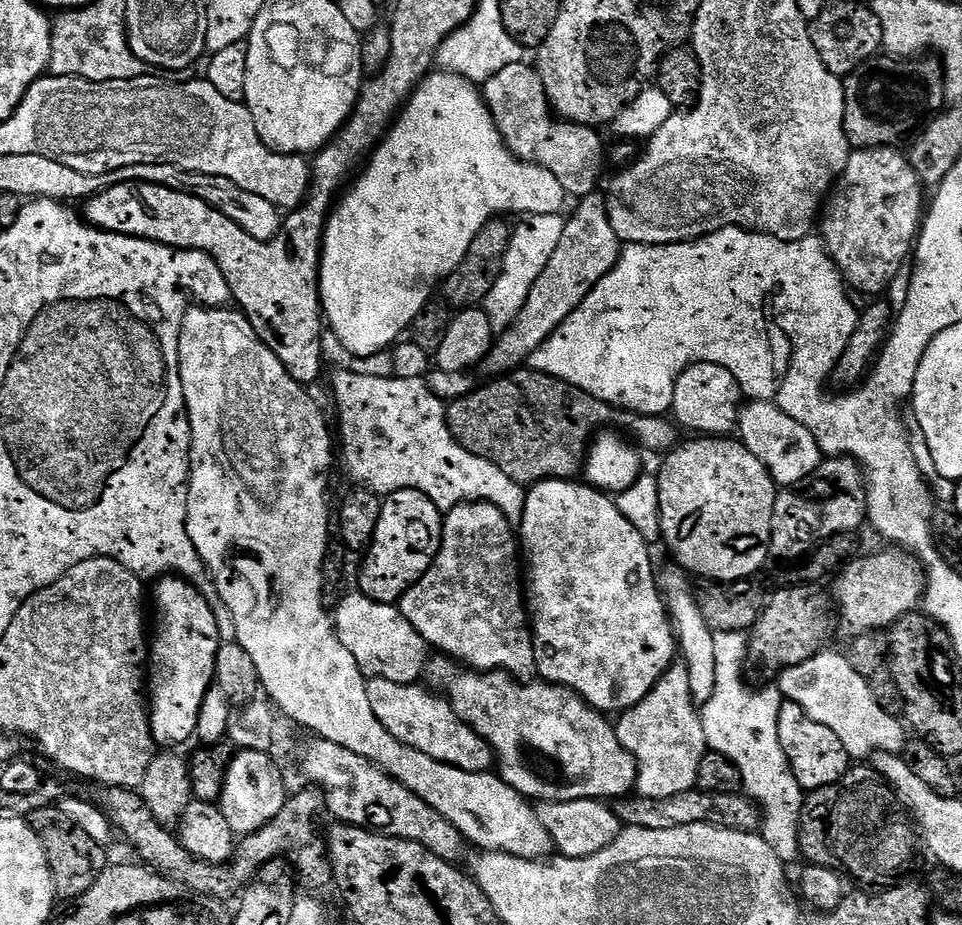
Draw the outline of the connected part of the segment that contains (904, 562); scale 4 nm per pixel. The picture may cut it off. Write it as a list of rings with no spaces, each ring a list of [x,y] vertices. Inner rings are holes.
[[[888,550],[892,552],[876,552],[873,556],[861,555],[848,561],[843,568],[835,573],[836,585],[830,588],[830,595],[838,609],[839,623],[845,630],[858,637],[864,632],[878,632],[891,629],[903,616],[917,611],[921,607],[926,587],[926,573],[923,564],[903,550]]]

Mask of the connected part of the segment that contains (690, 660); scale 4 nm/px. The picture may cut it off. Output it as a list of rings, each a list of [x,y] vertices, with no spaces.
[[[671,565],[672,568],[663,572],[658,578],[661,593],[668,605],[670,617],[673,619],[673,627],[677,634],[678,648],[683,660],[687,665],[687,673],[690,675],[691,697],[697,707],[701,708],[713,697],[717,663],[715,661],[714,638],[712,628],[702,617],[699,601],[694,590],[690,588],[691,579],[679,565]]]

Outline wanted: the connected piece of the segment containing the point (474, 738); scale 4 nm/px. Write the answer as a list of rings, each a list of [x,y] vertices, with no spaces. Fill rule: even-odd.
[[[368,680],[370,706],[378,714],[378,722],[414,750],[428,754],[438,762],[458,766],[471,772],[487,772],[493,767],[494,753],[488,744],[468,724],[463,724],[458,714],[443,695],[435,696],[432,692],[420,688],[419,683],[399,684],[385,680]]]

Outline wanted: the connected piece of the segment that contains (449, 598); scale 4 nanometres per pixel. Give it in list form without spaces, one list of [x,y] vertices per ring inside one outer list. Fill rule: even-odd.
[[[479,500],[473,504],[459,504],[454,506],[444,516],[444,533],[440,539],[440,552],[436,561],[426,570],[426,574],[413,588],[409,588],[405,596],[398,601],[401,614],[408,619],[410,626],[422,634],[422,638],[437,653],[467,666],[478,672],[507,672],[509,676],[515,676],[521,682],[528,682],[537,675],[536,655],[534,654],[534,642],[532,641],[532,625],[530,623],[530,612],[526,607],[526,592],[522,587],[522,552],[518,547],[518,532],[513,521],[506,518],[506,514],[498,506],[487,504]]]

